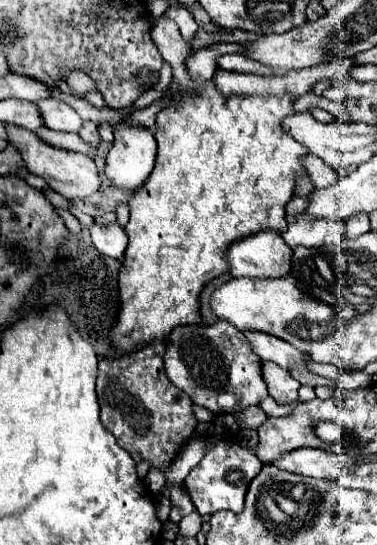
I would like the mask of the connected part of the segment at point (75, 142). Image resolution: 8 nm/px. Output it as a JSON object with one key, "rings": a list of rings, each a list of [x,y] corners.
{"rings":[[[41,128],[37,130],[37,134],[49,142],[51,146],[59,146],[59,148],[65,148],[65,150],[73,150],[73,152],[83,152],[83,154],[89,154],[91,152],[91,146],[87,146],[79,134],[67,134],[67,132],[55,132],[55,130],[49,130],[49,128]]]}

